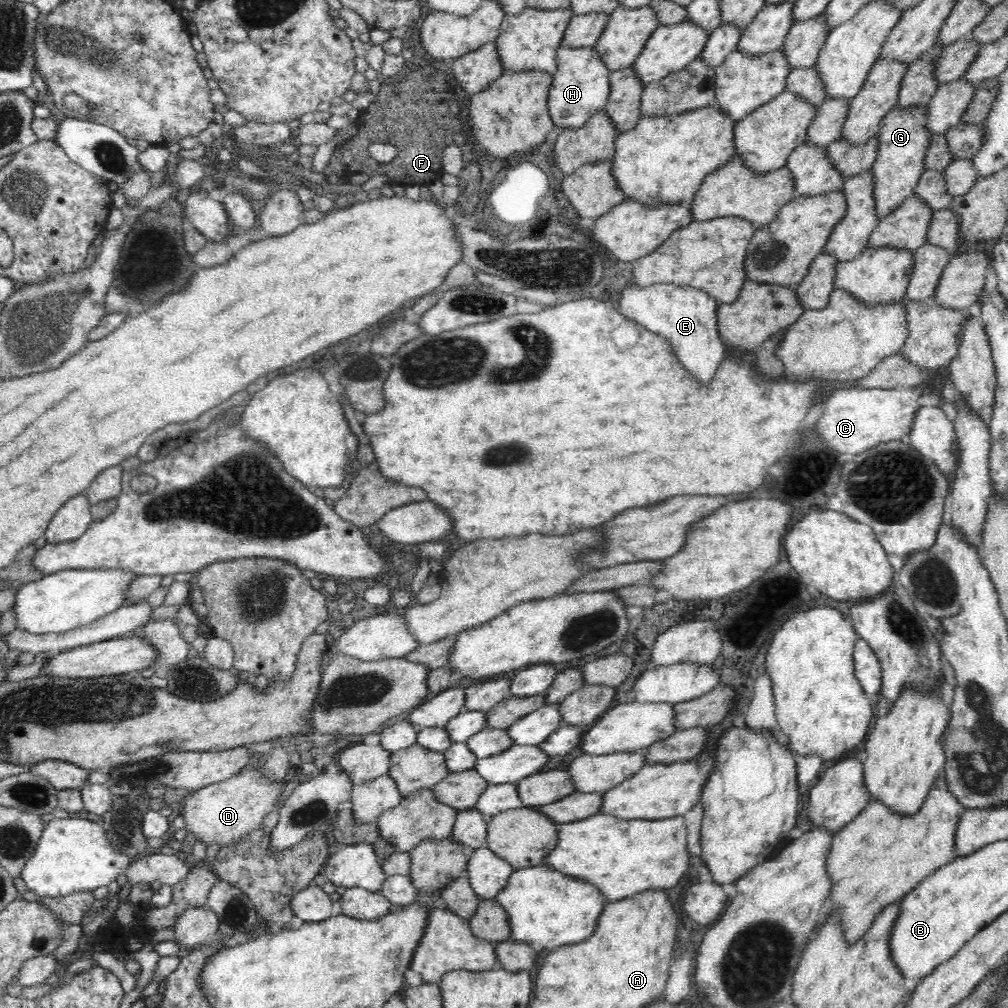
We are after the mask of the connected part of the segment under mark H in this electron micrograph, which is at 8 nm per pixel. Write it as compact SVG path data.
M561 46L557 50L557 69L553 74L548 96L548 113L554 125L565 129L578 129L594 114L602 111L610 99L610 73L594 46Z

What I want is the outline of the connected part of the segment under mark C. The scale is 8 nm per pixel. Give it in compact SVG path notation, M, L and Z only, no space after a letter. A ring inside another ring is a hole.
M851 386L849 389L833 391L820 404L822 406L822 418L816 424L818 436L826 446L830 446L830 448L834 448L838 452L850 452L850 454L858 454L858 452L862 452L866 448L876 446L878 442L900 440L913 425L914 415L920 406L918 398L920 398L920 392L908 387L894 387L888 390L883 388L854 388Z

